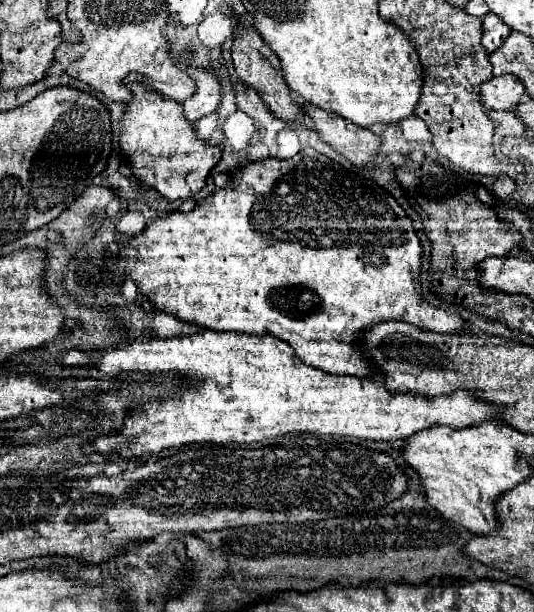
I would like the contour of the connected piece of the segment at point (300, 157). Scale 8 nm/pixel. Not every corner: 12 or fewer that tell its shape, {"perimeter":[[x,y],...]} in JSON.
{"perimeter":[[245,163],[109,271],[155,309],[383,381],[355,337],[463,333],[389,191]]}

